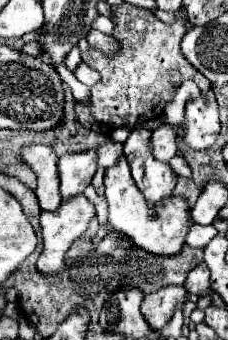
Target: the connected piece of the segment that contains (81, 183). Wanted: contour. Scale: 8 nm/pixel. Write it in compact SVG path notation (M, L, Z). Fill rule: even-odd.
M97 147L91 151L77 151L75 155L63 155L59 159L61 197L69 199L81 195L97 171Z

